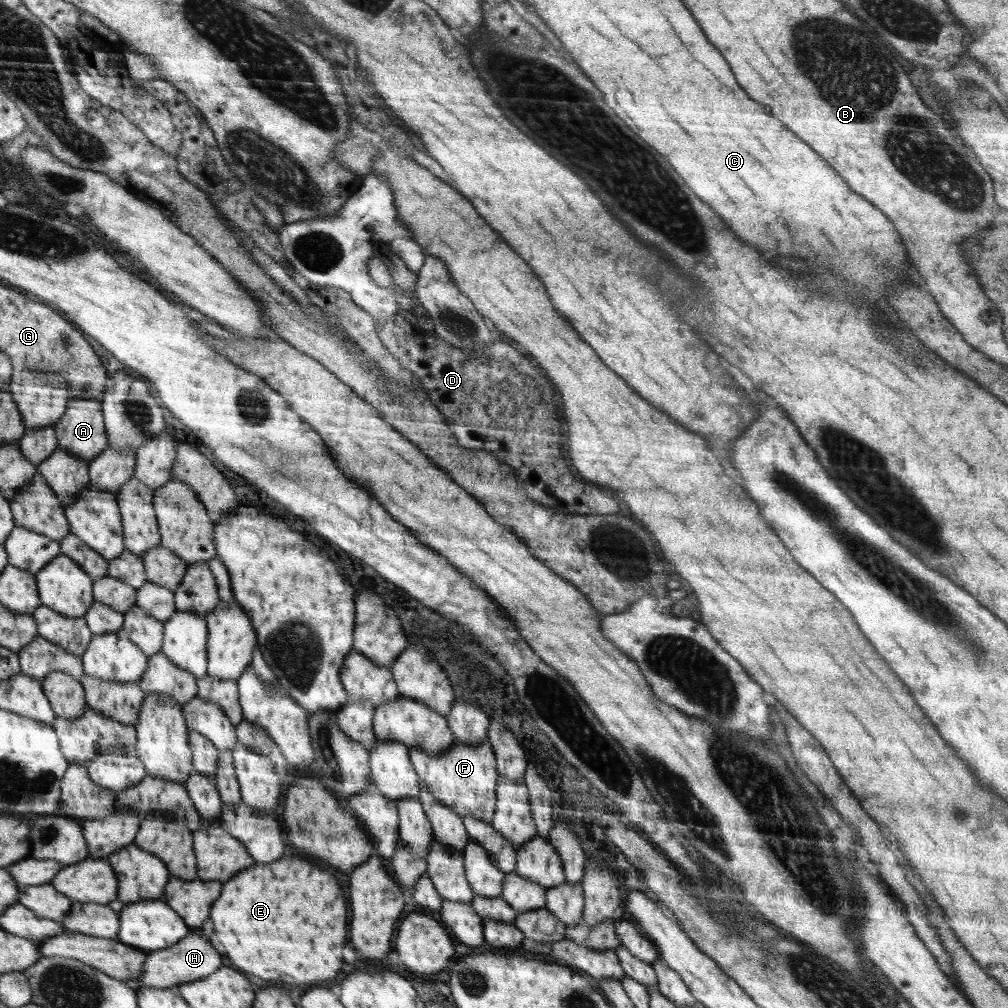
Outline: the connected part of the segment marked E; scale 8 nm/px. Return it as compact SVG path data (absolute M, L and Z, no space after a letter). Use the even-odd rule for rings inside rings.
M284 856L284 860L276 860L276 864L268 864L260 868L260 864L256 864L256 868L248 868L248 872L244 872L244 876L240 874L234 876L234 878L226 881L222 884L220 896L212 903L211 917L214 922L214 934L213 942L216 947L220 949L220 952L224 956L228 956L230 964L234 964L236 968L240 968L242 972L246 972L246 975L252 974L252 976L258 976L262 980L270 980L270 984L296 984L296 986L304 986L304 984L320 984L320 982L328 982L332 980L340 968L342 968L342 948L344 948L344 942L346 942L346 922L348 922L348 910L346 910L346 900L340 892L340 884L338 880L334 878L332 872L308 862L308 860L302 860L298 856Z

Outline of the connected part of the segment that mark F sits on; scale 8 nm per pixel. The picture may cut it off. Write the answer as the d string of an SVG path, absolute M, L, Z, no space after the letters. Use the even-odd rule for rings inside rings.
M488 740L477 745L455 743L450 751L436 756L424 752L423 749L412 749L411 759L420 781L426 785L430 796L436 797L448 808L455 809L464 820L470 815L491 822L495 811L496 783L499 774L496 757Z

